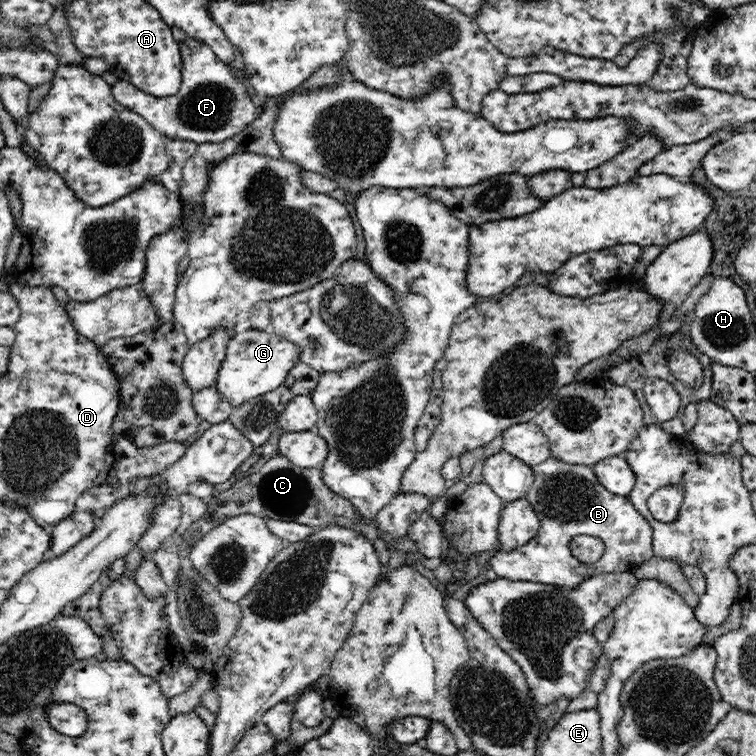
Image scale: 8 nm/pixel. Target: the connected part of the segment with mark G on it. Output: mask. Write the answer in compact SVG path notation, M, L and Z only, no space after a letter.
M248 329L242 333L233 332L230 337L229 344L226 349L225 361L221 364L221 369L218 371L215 388L232 406L240 406L244 402L248 402L250 398L262 396L266 392L276 390L284 379L288 376L288 371L301 360L301 347L297 343L290 342L282 335L277 335L270 329L256 330Z

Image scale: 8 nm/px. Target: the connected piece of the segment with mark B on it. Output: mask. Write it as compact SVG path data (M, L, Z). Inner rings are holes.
M550 456L544 462L538 463L538 466L533 466L532 470L533 485L525 498L540 520L539 532L527 544L518 546L512 551L499 552L490 560L491 570L498 577L508 578L508 580L531 580L547 588L566 587L572 590L577 589L586 577L592 577L594 573L633 574L644 562L654 557L653 531L648 521L634 508L627 496L618 496L606 490L606 487L602 486L597 479L593 467L571 465ZM579 535L602 540L606 550L599 562L586 565L574 557L573 552L570 551L570 540Z

